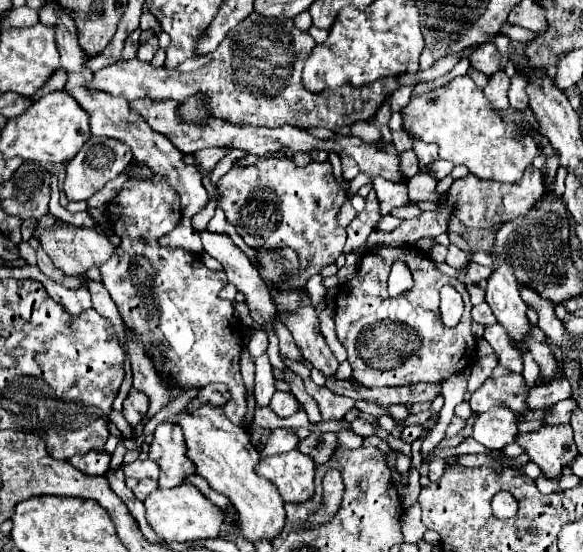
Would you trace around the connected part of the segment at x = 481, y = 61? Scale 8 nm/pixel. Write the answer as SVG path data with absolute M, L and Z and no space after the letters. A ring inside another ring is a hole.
M485 43L481 47L477 47L471 55L471 65L479 71L483 71L485 75L493 75L497 71L501 71L501 53L497 51L497 47L493 43Z

